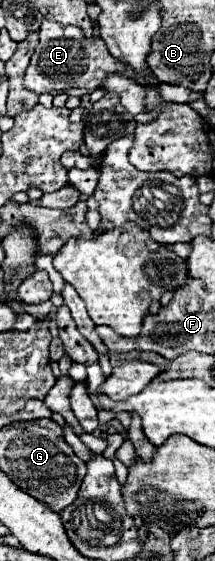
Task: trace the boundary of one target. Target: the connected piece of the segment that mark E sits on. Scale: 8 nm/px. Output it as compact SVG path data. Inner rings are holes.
M44 20L38 34L40 34L40 44L32 54L30 64L26 68L26 76L24 76L24 86L36 94L44 94L44 92L56 94L56 92L80 90L80 94L76 96L82 96L84 92L92 92L100 88L102 78L108 72L120 72L120 74L130 76L130 68L126 68L124 64L118 64L118 60L110 56L106 44L102 44L102 40L98 38L96 28L94 28L92 42L86 42L82 32L78 32L78 28L62 26L52 20Z

